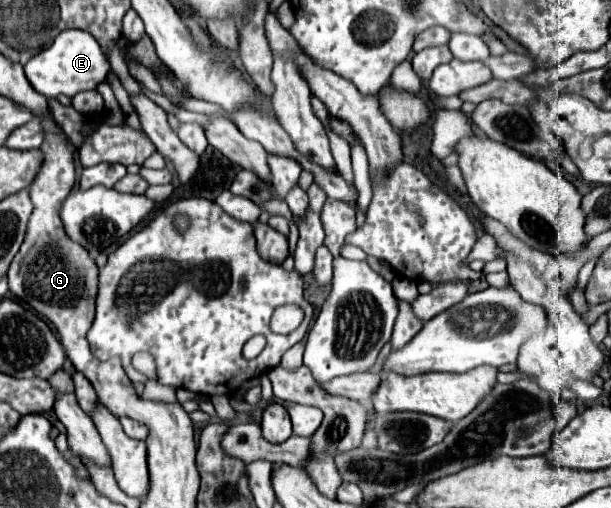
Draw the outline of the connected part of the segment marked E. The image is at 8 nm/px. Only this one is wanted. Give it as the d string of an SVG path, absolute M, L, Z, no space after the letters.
M64 30L62 34L58 34L56 42L36 54L26 66L24 66L26 78L30 80L30 84L34 86L36 92L40 92L46 98L56 98L58 94L64 94L68 98L72 98L78 92L86 92L86 90L96 90L96 86L100 82L106 80L108 72L110 72L110 64L106 60L106 56L102 54L102 48L98 46L96 38L92 38L88 32L84 30Z

